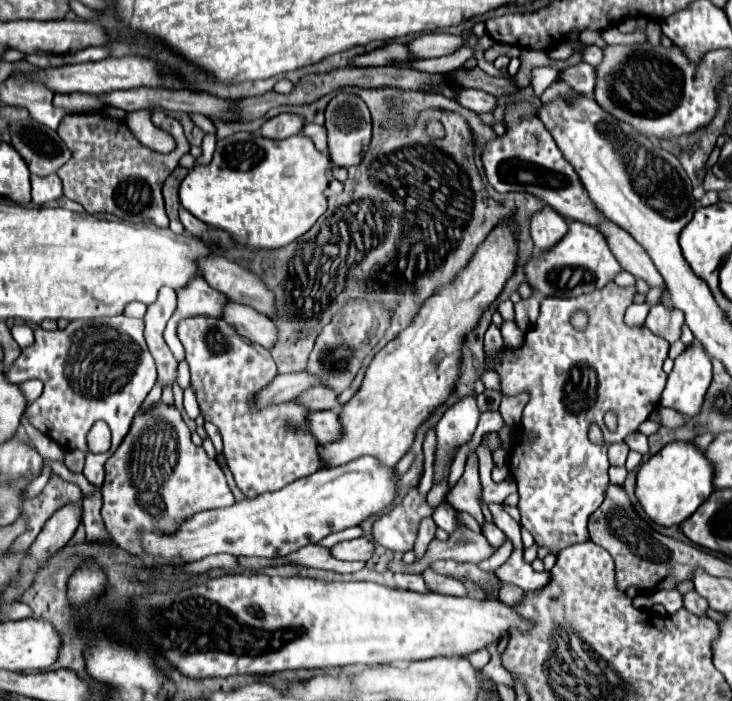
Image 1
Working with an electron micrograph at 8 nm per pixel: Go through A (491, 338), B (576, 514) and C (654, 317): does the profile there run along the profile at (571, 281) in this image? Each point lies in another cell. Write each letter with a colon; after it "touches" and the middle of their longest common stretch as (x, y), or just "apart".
A: apart
B: touches (577, 295)
C: apart

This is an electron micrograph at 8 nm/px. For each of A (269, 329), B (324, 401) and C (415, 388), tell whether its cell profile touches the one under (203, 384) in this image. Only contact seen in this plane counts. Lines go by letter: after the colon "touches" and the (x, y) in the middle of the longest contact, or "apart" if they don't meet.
A: touches (227, 322)
B: touches (308, 409)
C: touches (329, 441)

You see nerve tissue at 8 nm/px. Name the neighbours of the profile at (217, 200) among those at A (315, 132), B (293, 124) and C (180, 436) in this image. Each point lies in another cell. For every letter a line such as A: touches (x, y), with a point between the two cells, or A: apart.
A: touches (313, 143)
B: touches (275, 139)
C: apart

